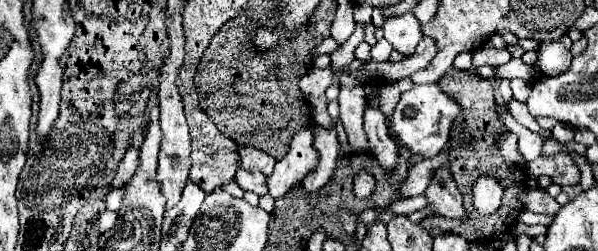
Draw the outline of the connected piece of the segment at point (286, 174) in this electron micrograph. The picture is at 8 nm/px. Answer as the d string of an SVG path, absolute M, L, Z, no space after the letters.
M311 128L299 130L291 140L291 150L283 160L275 164L275 170L271 176L267 176L267 188L269 196L281 198L285 192L293 190L297 184L301 184L303 176L313 170L317 164L317 154L311 146L313 132Z

